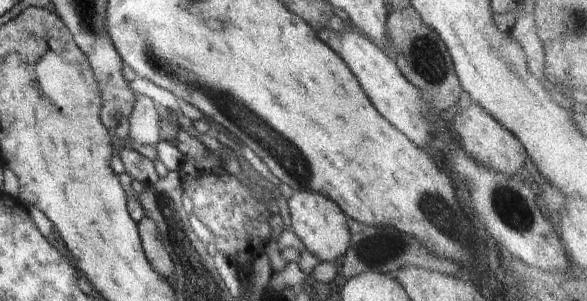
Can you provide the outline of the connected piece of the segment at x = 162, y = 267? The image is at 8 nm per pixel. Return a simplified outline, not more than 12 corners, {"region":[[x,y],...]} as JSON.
{"region":[[137,222],[143,251],[151,267],[166,278],[175,268],[157,224]]}

